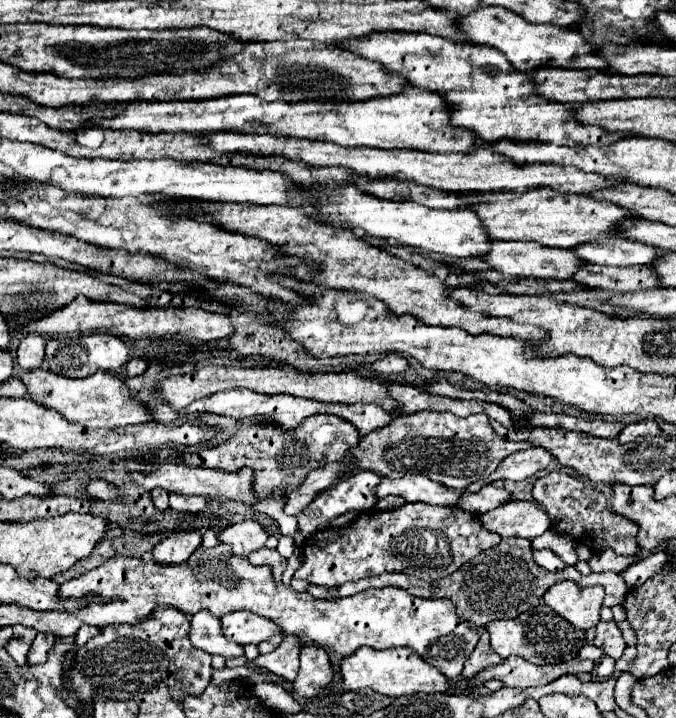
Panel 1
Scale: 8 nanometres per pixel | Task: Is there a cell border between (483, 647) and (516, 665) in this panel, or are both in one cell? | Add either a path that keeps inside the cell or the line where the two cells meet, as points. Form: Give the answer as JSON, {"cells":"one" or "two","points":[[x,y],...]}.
{"cells":"two","points":[[463,680],[472,679],[486,668],[501,664],[505,659]]}

